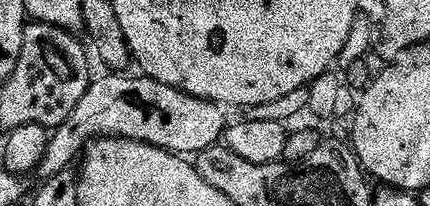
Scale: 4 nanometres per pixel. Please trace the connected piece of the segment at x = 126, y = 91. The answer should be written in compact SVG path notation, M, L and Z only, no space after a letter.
M145 75L106 76L110 77L95 76L91 80L84 91L84 99L76 103L76 111L51 132L46 154L36 170L39 178L67 172L73 166L70 164L81 158L86 146L100 137L123 137L179 155L203 153L223 140L228 128L228 120L222 114L225 113L223 106L181 93Z

